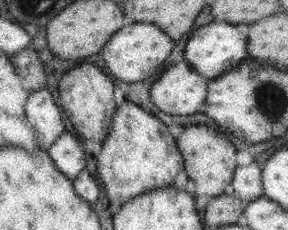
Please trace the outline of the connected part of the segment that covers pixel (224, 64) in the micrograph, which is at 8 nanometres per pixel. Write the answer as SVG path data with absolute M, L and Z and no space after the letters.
M208 23L196 29L184 47L184 59L206 80L232 71L246 57L244 35L228 23Z

